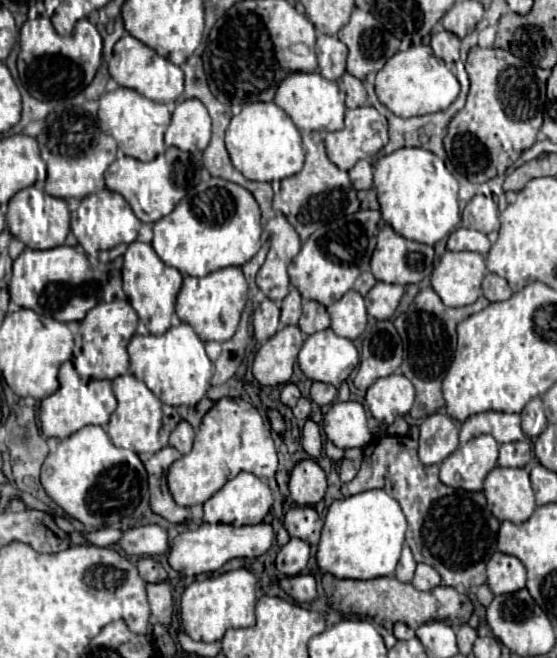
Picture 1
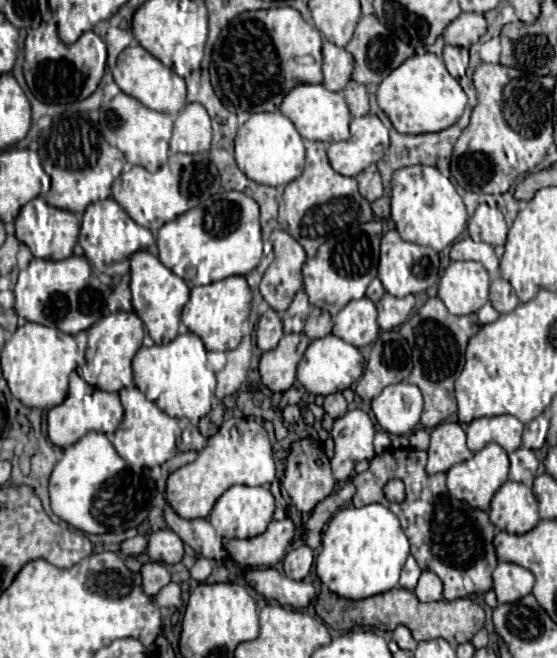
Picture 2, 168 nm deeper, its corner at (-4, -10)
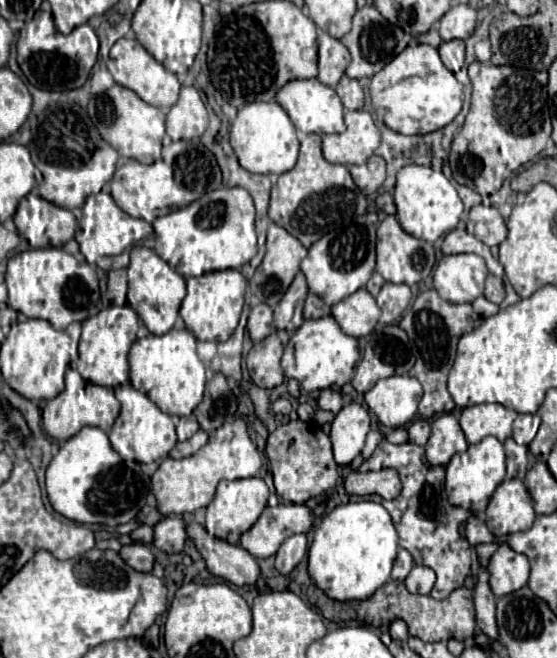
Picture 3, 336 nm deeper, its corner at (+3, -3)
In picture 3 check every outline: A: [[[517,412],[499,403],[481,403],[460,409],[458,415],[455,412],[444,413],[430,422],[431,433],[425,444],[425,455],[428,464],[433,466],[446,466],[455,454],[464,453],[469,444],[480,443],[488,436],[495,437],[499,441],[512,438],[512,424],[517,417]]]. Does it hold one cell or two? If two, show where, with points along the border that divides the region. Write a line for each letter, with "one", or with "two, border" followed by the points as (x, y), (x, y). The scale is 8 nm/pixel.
A: two, border (458, 415), (457, 419), (460, 429), (468, 444)

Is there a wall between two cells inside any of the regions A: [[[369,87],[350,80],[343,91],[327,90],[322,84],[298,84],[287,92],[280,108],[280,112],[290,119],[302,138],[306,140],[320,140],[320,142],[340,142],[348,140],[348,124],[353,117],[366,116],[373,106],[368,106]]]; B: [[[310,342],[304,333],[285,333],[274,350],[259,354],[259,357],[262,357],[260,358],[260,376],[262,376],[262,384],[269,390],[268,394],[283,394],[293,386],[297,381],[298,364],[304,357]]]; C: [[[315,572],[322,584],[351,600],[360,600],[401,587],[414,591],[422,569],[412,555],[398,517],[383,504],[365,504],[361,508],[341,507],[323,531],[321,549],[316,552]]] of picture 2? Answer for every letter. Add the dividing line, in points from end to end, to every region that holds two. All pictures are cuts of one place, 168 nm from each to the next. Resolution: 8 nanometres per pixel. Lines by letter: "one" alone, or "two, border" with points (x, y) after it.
A: two, border (343, 91), (342, 95), (347, 103), (348, 111), (353, 116)
B: one
C: two, border (409, 554), (400, 571), (398, 578), (399, 586)

